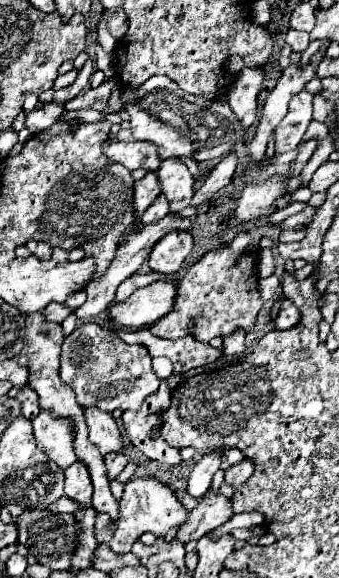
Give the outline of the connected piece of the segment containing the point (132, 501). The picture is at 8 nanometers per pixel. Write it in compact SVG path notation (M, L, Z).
M136 477L132 481L128 481L124 485L124 495L120 499L120 521L118 521L118 529L112 537L112 541L108 543L110 549L118 555L130 553L132 543L138 541L138 537L146 531L164 537L172 527L180 527L184 525L188 517L188 511L180 505L180 501L174 497L174 493L160 481L156 479L142 479Z

